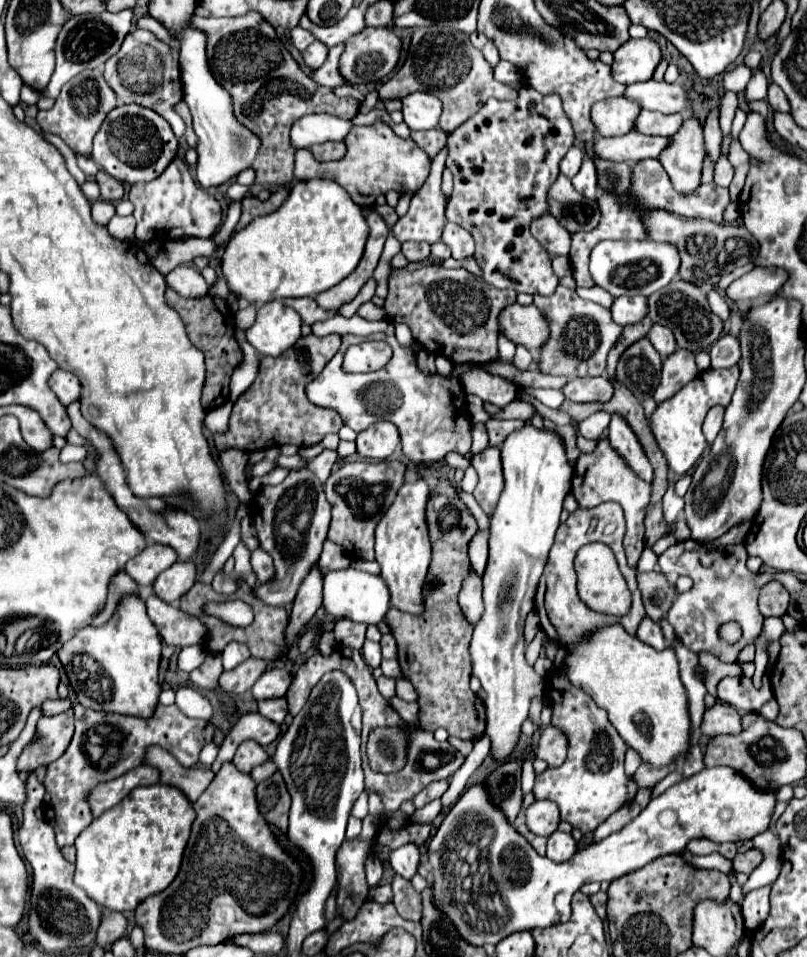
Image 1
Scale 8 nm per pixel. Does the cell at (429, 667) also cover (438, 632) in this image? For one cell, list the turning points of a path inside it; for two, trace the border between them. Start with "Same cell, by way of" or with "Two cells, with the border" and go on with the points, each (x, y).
Same cell, by way of (430, 663)

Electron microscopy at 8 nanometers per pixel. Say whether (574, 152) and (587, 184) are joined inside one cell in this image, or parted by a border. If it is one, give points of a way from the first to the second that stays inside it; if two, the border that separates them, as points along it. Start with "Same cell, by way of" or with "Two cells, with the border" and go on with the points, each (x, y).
Two cells, with the border (572, 178), (575, 177), (575, 175), (577, 175), (577, 173), (579, 172), (585, 155)

